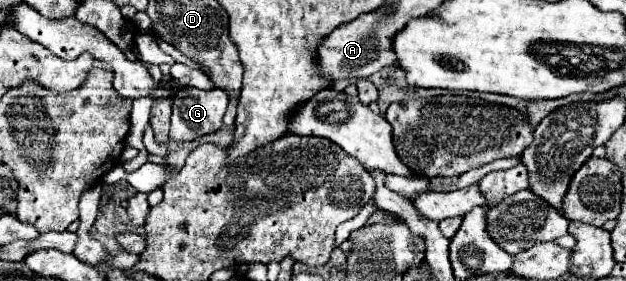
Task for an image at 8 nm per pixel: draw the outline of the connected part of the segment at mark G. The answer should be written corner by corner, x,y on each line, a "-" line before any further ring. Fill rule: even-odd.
184,86
172,96
172,128
174,140
194,140
216,132
228,106
224,90
200,90

